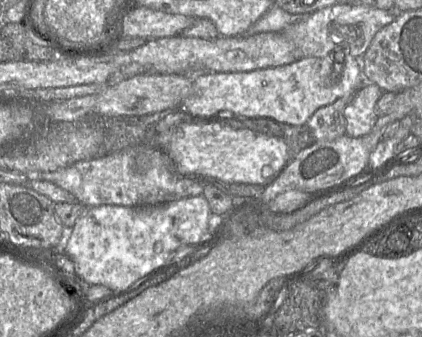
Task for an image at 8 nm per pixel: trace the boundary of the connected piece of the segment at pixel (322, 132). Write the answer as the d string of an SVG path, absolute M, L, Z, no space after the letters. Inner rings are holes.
M345 96L334 103L320 107L307 121L316 141L331 141L346 135L344 109L353 96Z

